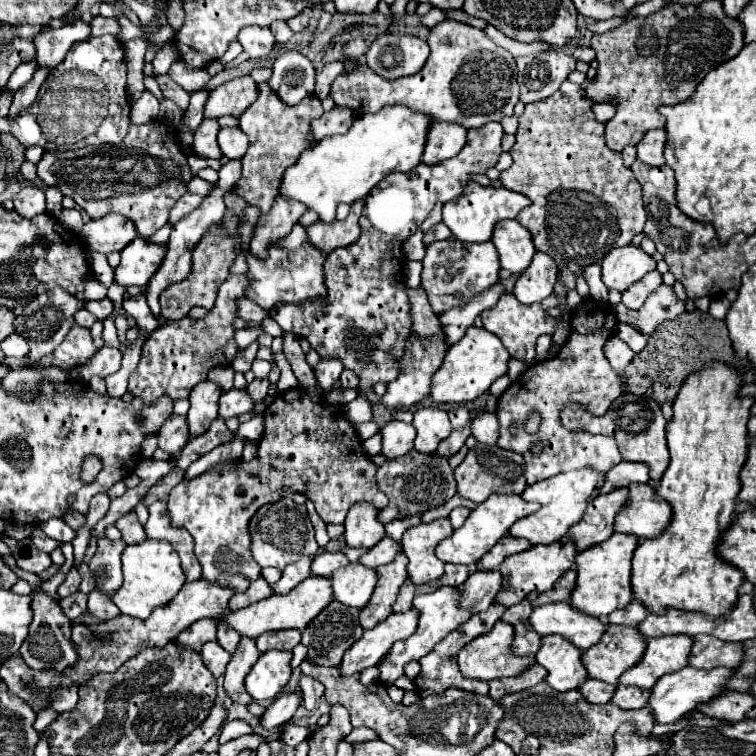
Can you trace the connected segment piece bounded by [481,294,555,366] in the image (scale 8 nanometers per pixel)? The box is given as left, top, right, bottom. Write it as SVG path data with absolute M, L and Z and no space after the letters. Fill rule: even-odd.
M503 294L497 302L495 308L487 310L481 314L481 320L483 320L483 328L493 332L495 336L499 336L499 340L503 342L503 346L509 350L509 354L513 358L517 358L530 366L535 362L535 344L537 344L537 338L541 334L553 334L553 326L555 326L555 318L551 318L543 308L541 304L521 304L513 294Z

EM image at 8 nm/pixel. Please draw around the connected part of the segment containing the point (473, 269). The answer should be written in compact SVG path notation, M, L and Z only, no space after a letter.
M447 238L441 242L433 242L427 246L425 258L423 258L423 274L421 274L421 286L429 296L429 302L435 310L435 314L443 314L453 306L461 306L469 302L475 294L487 290L489 286L499 282L499 254L493 246L493 242L481 242L481 244L469 244L469 248L457 246L457 238Z

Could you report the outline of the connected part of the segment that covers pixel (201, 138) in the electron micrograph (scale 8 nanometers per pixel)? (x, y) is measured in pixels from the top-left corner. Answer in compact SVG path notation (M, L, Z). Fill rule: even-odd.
M205 118L199 126L199 130L195 132L193 152L197 156L203 156L203 158L221 158L223 154L221 154L219 144L217 144L217 132L219 132L217 120Z

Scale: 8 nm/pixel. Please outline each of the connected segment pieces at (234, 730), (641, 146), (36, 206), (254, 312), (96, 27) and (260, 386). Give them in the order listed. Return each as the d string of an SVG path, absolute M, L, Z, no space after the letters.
M245 720L227 722L227 724L223 726L221 736L219 736L219 744L225 744L225 742L229 742L229 740L233 740L233 738L239 738L239 736L243 736L243 734L253 734L253 732L255 732L255 730L253 730Z
M649 130L643 140L637 144L637 158L649 166L663 166L665 164L665 150L667 132L665 130Z
M25 186L21 188L15 198L15 212L21 214L23 218L33 218L37 214L43 214L47 210L45 206L45 192L41 186Z
M245 296L237 298L237 316L251 322L251 324L261 324L261 320L269 318L269 314L265 314L263 308L257 308L251 300L247 300Z
M103 16L93 18L93 22L91 22L91 34L93 36L97 36L97 34L113 34L119 40L119 34L121 34L119 18L103 18Z
M255 378L249 386L247 386L247 390L249 390L249 394L251 394L251 398L257 402L257 400L263 400L265 396L267 396L267 388L269 388L269 380L259 380L259 378Z

